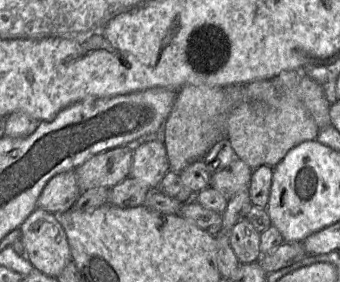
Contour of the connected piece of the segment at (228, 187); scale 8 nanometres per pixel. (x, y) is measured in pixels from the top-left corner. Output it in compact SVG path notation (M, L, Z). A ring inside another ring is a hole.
M236 158L225 168L211 174L210 186L227 200L248 189L253 169L241 159Z

